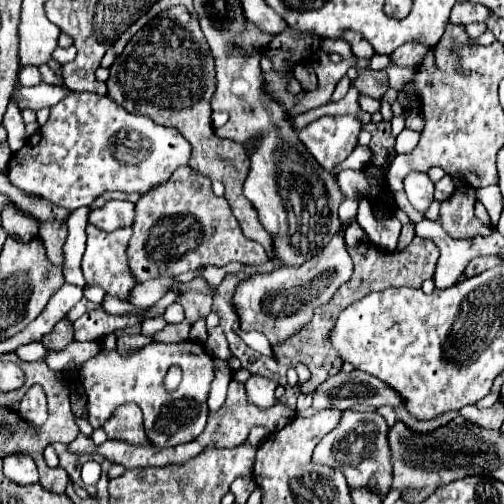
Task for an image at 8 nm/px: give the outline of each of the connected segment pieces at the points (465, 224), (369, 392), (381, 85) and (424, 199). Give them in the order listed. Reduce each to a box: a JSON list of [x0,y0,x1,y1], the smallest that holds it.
[[440,187,490,238],[312,370,402,411],[354,70,388,99],[404,172,435,214]]

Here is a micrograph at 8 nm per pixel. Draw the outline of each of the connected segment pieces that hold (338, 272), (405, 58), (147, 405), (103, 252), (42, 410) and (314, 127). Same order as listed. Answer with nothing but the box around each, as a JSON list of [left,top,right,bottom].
[[234,224,352,344],[390,44,426,68],[80,340,216,448],[82,224,138,302],[18,386,48,426],[300,116,360,172]]

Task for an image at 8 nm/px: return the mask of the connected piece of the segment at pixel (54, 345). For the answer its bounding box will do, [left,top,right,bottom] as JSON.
[42,318,74,350]

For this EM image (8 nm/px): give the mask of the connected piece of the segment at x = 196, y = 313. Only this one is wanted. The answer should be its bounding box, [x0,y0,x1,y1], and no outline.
[180,292,212,324]

